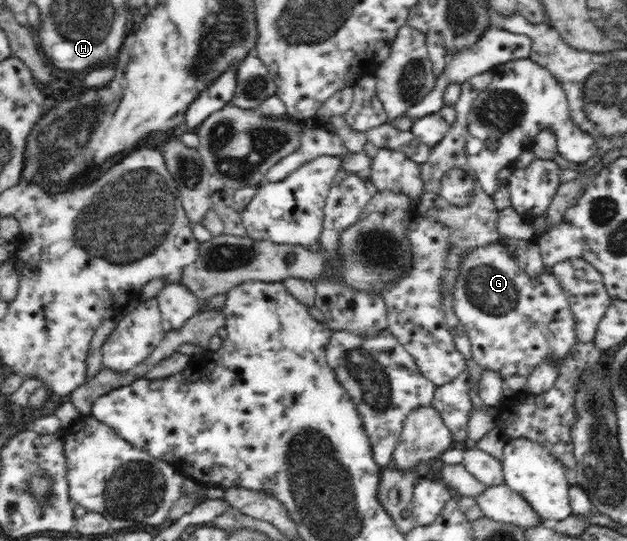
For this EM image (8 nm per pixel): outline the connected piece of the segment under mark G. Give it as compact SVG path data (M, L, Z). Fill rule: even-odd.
M503 242L468 251L467 259L460 264L451 306L459 318L463 333L470 339L472 358L483 369L499 372L504 379L509 376L528 377L543 360L565 360L578 344L574 313L570 310L565 290L551 269L545 267L537 277L531 278L507 253L507 245Z

